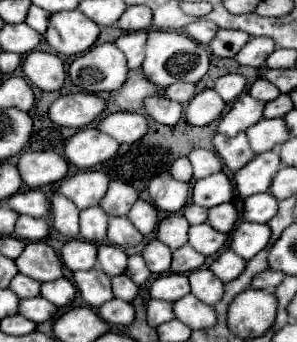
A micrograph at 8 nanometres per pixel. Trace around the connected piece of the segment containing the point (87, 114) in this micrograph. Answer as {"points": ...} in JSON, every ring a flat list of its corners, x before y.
{"points":[[76,92,60,96,50,106,50,120,58,126,72,126,72,128,84,128,92,124,102,112,106,110,106,102,96,94]]}

